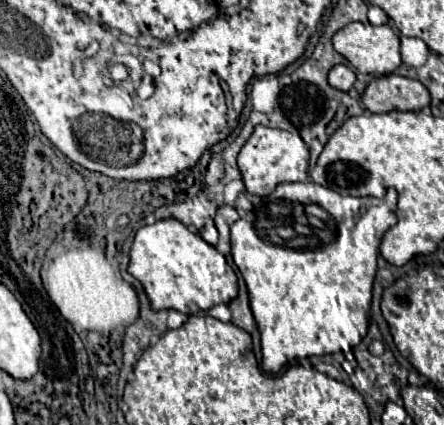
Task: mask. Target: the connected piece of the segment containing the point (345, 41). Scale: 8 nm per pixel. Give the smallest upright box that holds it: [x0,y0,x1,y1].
[334,23,402,77]

